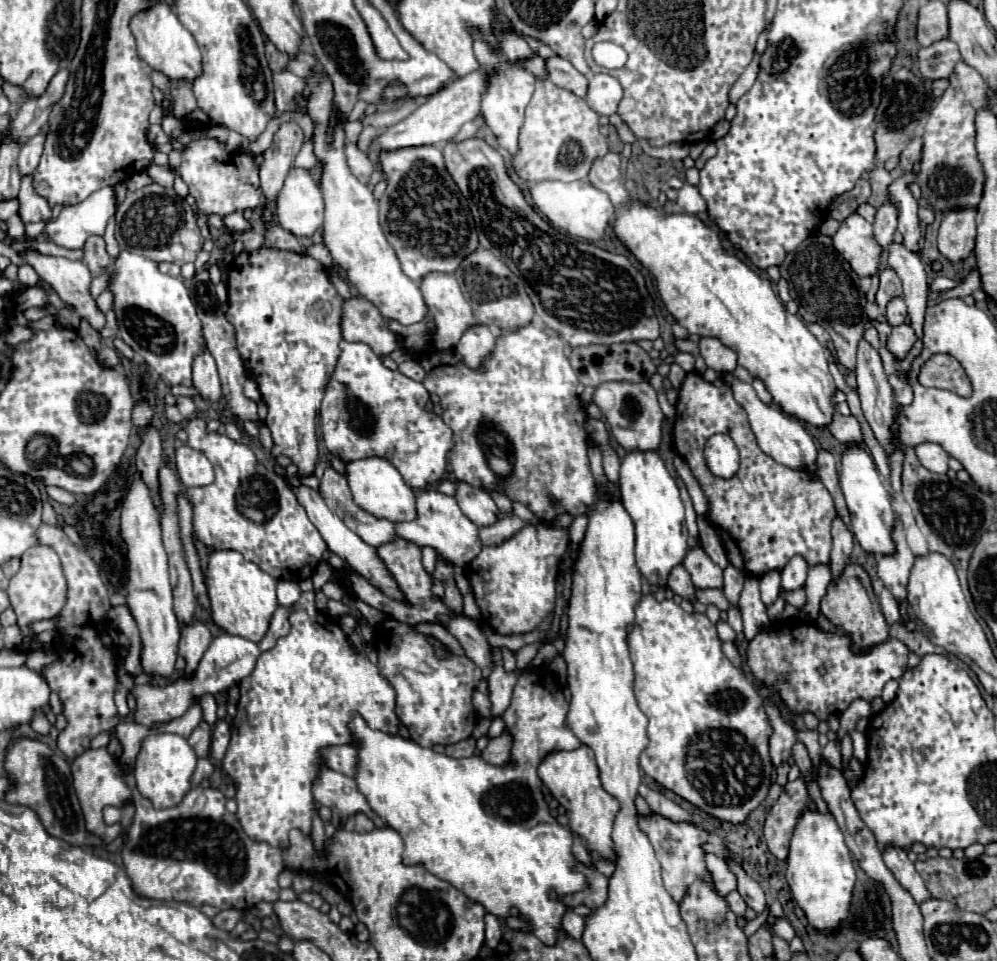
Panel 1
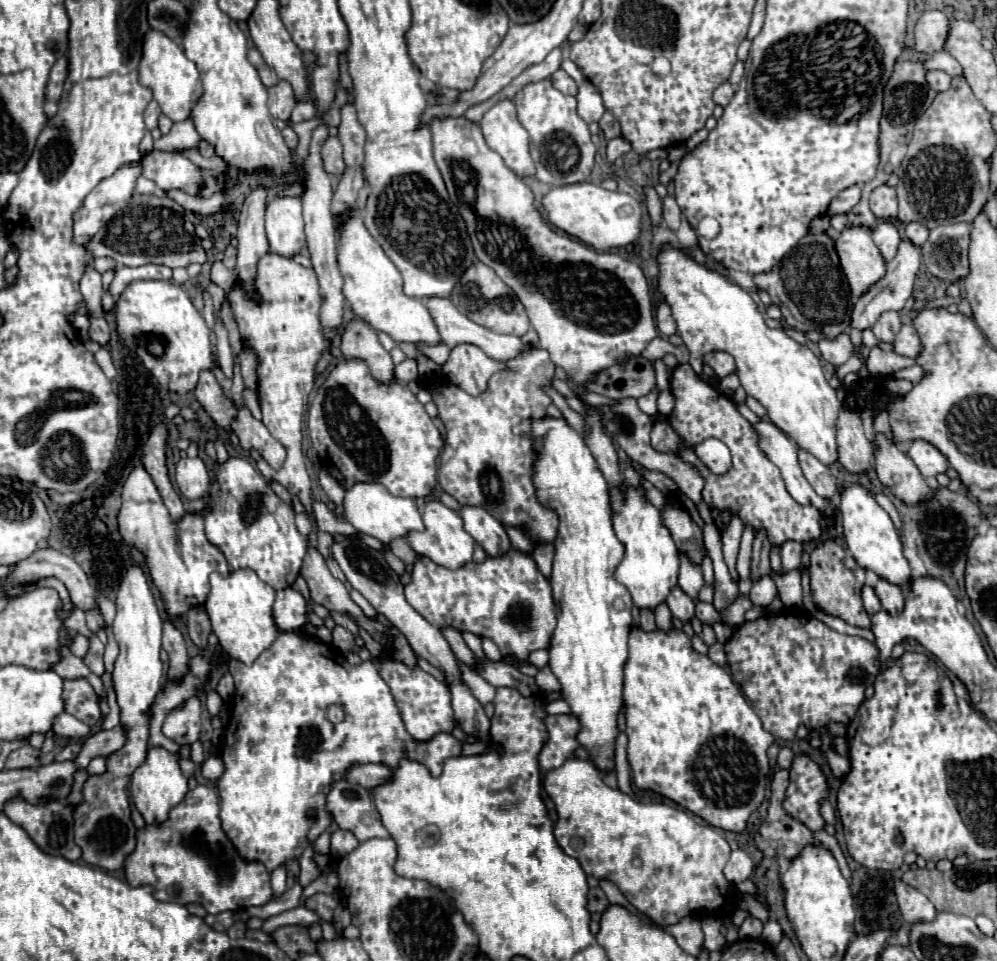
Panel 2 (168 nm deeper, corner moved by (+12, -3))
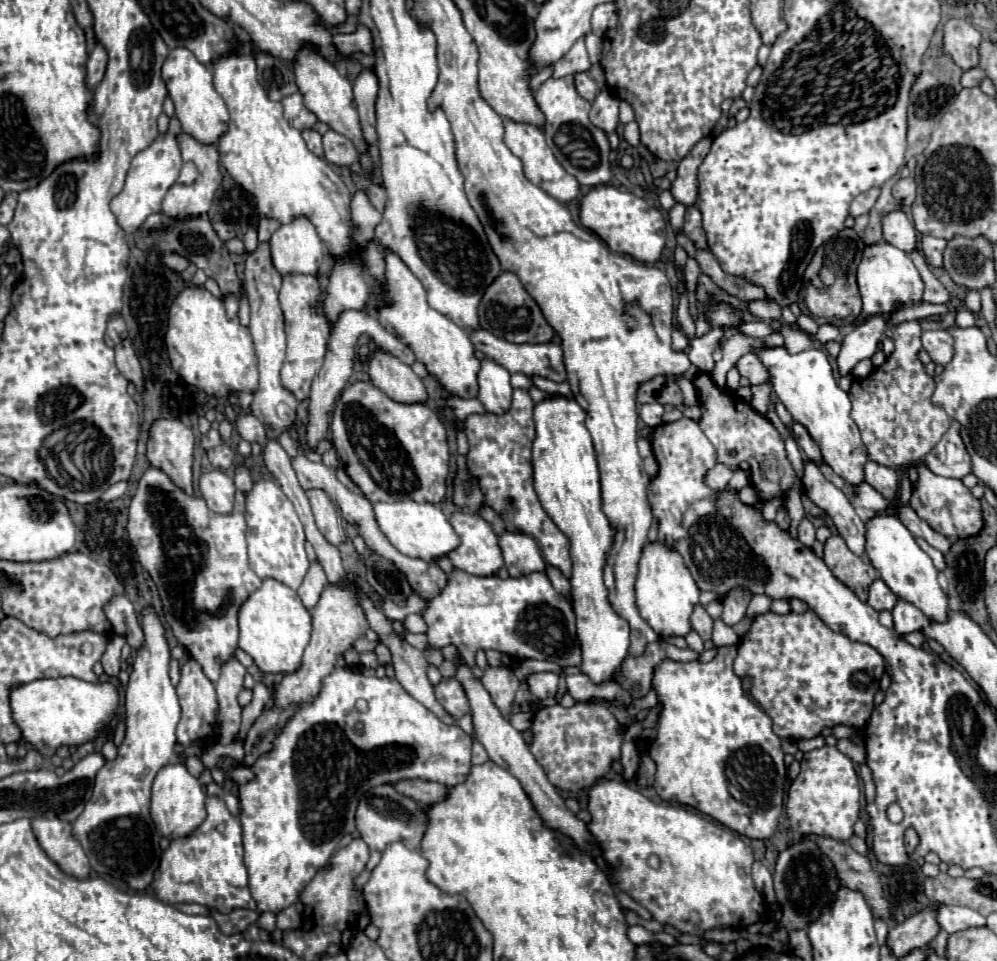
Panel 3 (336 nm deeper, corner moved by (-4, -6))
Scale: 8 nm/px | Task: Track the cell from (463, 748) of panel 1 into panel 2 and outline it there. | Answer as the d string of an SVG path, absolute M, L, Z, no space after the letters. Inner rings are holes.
M280 633L252 665L232 659L228 671L234 677L236 703L232 703L232 719L224 727L224 743L220 747L224 761L224 773L218 779L220 821L230 841L240 849L240 855L264 863L268 871L290 859L298 859L308 841L314 841L332 823L324 801L330 783L342 779L348 765L382 763L396 767L402 757L408 757L426 765L434 777L440 777L444 761L462 755L462 741L448 733L440 733L440 737L428 743L418 743L410 737L390 689L372 661L350 665L344 655L340 661L340 651L334 645L314 641L304 633ZM332 705L344 711L342 719L328 719Z

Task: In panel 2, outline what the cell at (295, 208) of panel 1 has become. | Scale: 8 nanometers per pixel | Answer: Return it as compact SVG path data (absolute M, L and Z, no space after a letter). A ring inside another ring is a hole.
M274 197L266 209L266 235L270 251L294 257L304 245L304 219L300 197Z

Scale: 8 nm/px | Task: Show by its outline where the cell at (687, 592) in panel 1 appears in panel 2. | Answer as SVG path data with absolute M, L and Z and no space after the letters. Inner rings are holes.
M674 587L670 591L666 603L678 621L690 621L694 617L694 601L680 587Z

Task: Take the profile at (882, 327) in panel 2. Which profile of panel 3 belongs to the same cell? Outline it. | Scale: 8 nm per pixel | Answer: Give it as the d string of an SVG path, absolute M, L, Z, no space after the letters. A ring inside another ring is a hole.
M902 322L894 326L894 352L866 378L854 378L848 390L852 400L852 418L860 430L868 458L896 472L924 460L924 456L950 428L950 416L944 412L944 408L932 404L936 386L934 378L926 374L926 368L918 358L922 348L920 334L922 328L918 322Z

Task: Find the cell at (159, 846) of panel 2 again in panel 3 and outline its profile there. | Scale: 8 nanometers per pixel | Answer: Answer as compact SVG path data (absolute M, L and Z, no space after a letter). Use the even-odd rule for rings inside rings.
M216 796L206 798L206 812L206 820L194 834L170 842L170 848L162 854L160 868L156 870L152 890L162 902L194 902L216 908L222 914L228 914L234 908L250 908L240 818L230 814L224 800Z

